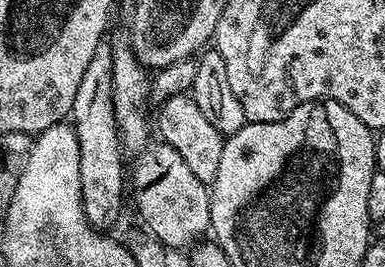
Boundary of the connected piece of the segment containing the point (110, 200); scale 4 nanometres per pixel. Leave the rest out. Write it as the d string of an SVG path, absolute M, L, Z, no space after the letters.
M106 40L99 41L98 47L94 49L94 58L88 60L88 68L84 68L84 80L80 80L80 88L76 88L76 100L72 104L70 109L69 117L72 119L72 125L75 130L76 138L79 141L80 148L80 185L82 187L83 194L83 210L84 216L87 217L87 220L91 223L95 230L106 232L110 229L109 226L117 220L118 217L122 214L122 197L127 197L128 194L128 182L124 177L124 170L122 174L122 157L124 157L124 151L122 149L122 138L118 134L118 125L116 124L116 118L114 116L114 93L112 92L112 56L110 55L112 46L109 41Z

